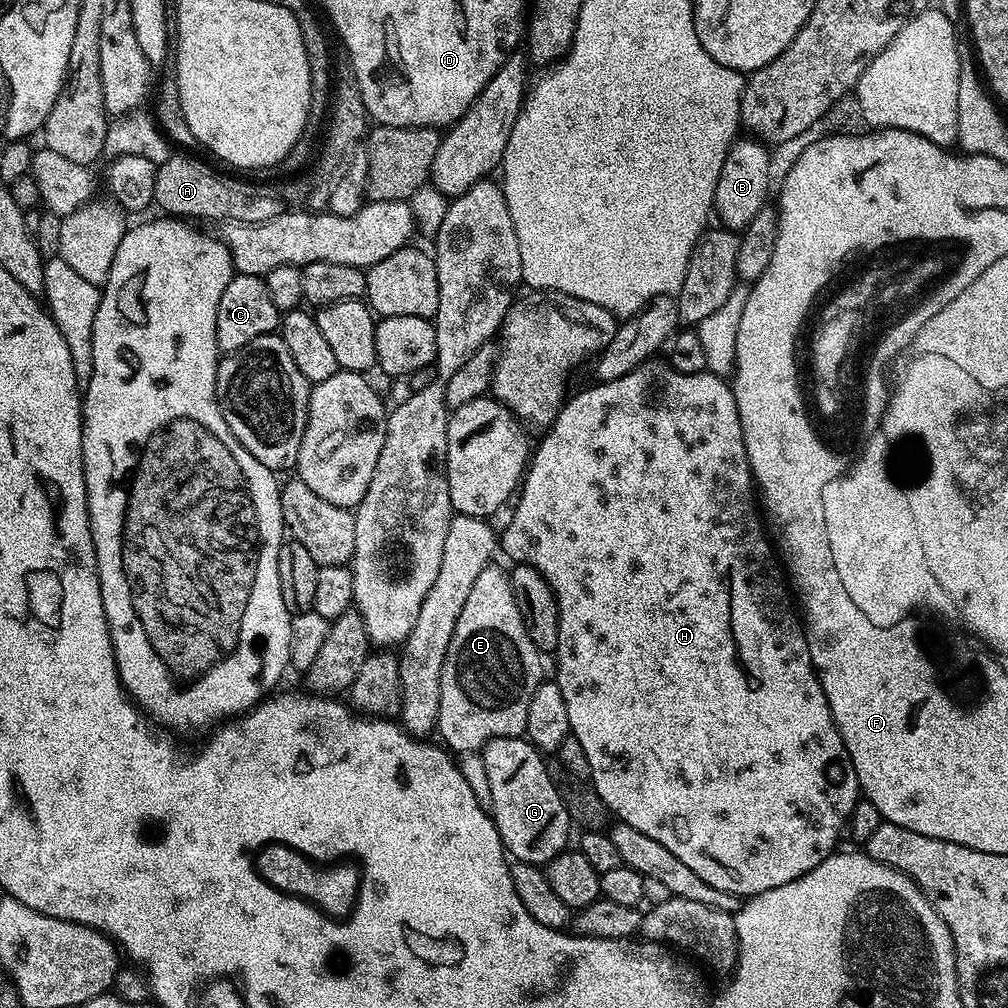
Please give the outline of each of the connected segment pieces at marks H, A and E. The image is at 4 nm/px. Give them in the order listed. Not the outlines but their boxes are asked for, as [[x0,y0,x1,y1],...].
[[498,358,861,898],[154,154,282,224],[436,567,546,754]]

